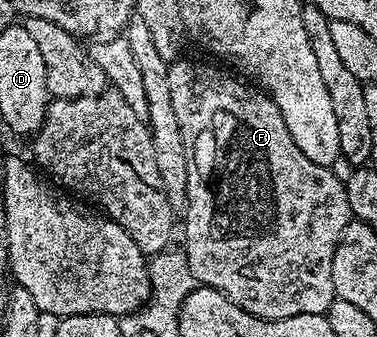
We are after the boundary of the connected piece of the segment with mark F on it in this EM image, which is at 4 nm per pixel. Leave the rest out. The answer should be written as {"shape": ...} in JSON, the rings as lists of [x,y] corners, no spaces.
{"shape":[[[179,57],[170,63],[168,85],[172,85],[172,109],[176,109],[176,121],[180,121],[180,133],[184,133],[184,141],[190,152],[188,197],[184,212],[186,218],[184,254],[191,275],[201,286],[216,289],[221,295],[230,298],[240,309],[261,319],[283,319],[296,317],[300,313],[325,315],[336,297],[332,285],[332,257],[336,253],[336,245],[344,229],[352,221],[346,184],[333,176],[331,168],[316,165],[316,161],[308,161],[308,157],[300,153],[296,141],[292,141],[292,133],[288,133],[288,125],[284,125],[284,117],[280,117],[280,109],[276,109],[267,92],[253,86],[245,87],[244,84],[229,79],[220,68],[213,67],[210,63],[193,63],[192,60],[185,58]]]}

